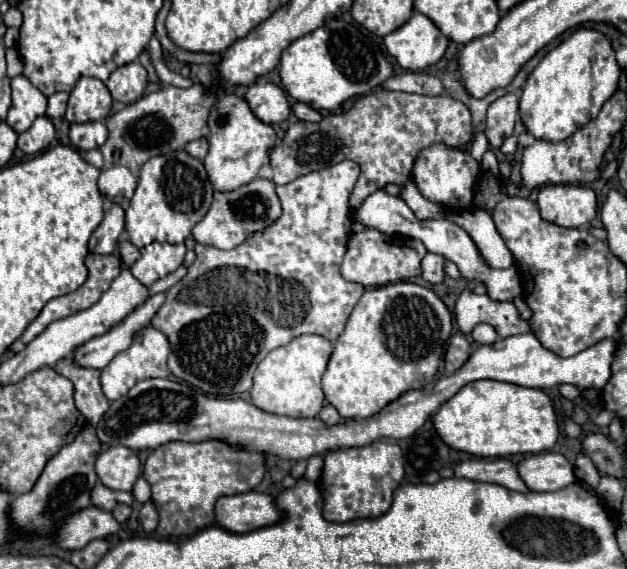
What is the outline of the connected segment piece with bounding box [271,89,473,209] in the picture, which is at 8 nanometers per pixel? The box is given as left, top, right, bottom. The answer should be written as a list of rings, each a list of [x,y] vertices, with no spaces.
[[[377,89],[369,95],[363,95],[345,113],[323,115],[323,119],[317,123],[291,123],[285,131],[285,137],[273,147],[271,153],[273,183],[285,185],[311,171],[351,159],[361,167],[361,175],[351,195],[351,207],[357,209],[365,197],[377,189],[383,189],[387,183],[403,185],[411,181],[413,163],[425,147],[445,143],[453,149],[465,149],[471,139],[471,113],[461,101],[453,97],[427,97],[417,93]]]

